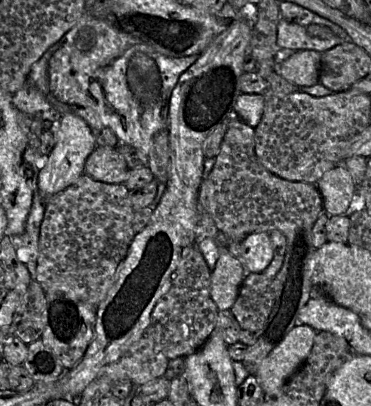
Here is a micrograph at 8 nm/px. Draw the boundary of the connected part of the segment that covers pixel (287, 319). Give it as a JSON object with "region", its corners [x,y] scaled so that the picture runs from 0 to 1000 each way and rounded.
{"region":[[[631,271],[631,276],[617,296],[615,318],[606,328],[601,347],[596,352],[590,374],[580,387],[577,409],[569,419],[569,424],[563,426],[563,431],[555,433],[553,438],[547,438],[536,473],[534,473],[531,490],[534,490],[534,505],[544,515],[550,515],[574,537],[588,567],[606,579],[606,584],[615,594],[612,611],[617,611],[617,616],[625,623],[631,623],[636,631],[639,631],[639,603],[647,601],[647,596],[666,579],[671,579],[682,571],[698,571],[698,569],[725,571],[733,567],[752,567],[768,579],[771,591],[774,591],[763,650],[760,650],[755,665],[749,667],[749,672],[744,675],[744,680],[733,690],[733,712],[736,712],[736,722],[739,722],[736,759],[730,764],[725,781],[720,783],[717,793],[712,796],[712,800],[693,818],[685,820],[682,845],[677,850],[666,852],[658,882],[650,889],[658,897],[658,901],[666,906],[666,911],[674,916],[674,921],[682,924],[687,919],[687,914],[693,911],[693,906],[698,904],[698,899],[704,897],[704,892],[722,877],[722,872],[795,805],[798,786],[803,781],[803,773],[806,773],[811,759],[827,746],[827,741],[838,732],[860,729],[860,727],[852,727],[852,717],[857,712],[852,707],[844,707],[844,700],[838,692],[836,665],[833,665],[833,640],[836,640],[846,616],[852,616],[852,611],[844,606],[844,599],[841,599],[841,562],[844,562],[844,554],[846,554],[849,544],[854,542],[857,532],[868,522],[873,522],[868,488],[865,488],[865,480],[852,461],[852,453],[838,453],[838,451],[827,451],[827,448],[806,448],[806,446],[779,446],[779,443],[763,441],[763,438],[730,426],[728,421],[722,421],[712,411],[701,401],[701,397],[695,394],[690,377],[687,377],[687,320],[685,320],[685,315],[671,310],[668,305],[663,305],[658,298],[652,298],[639,286],[639,281],[633,278],[633,271]]]}

